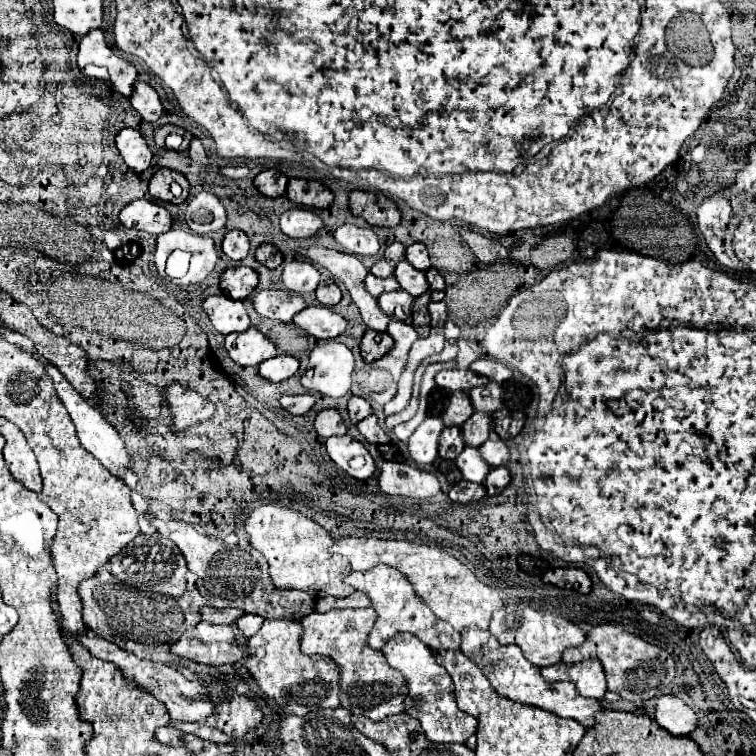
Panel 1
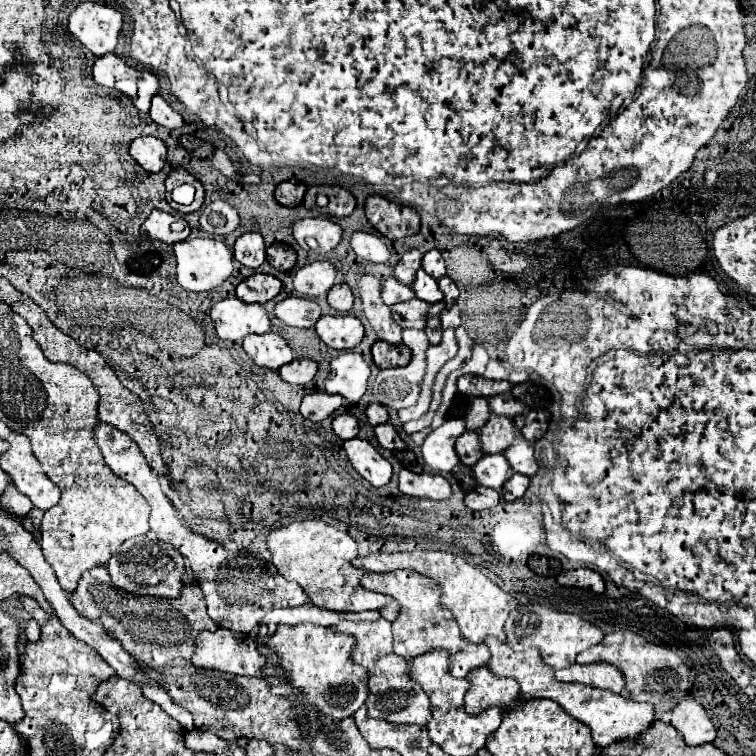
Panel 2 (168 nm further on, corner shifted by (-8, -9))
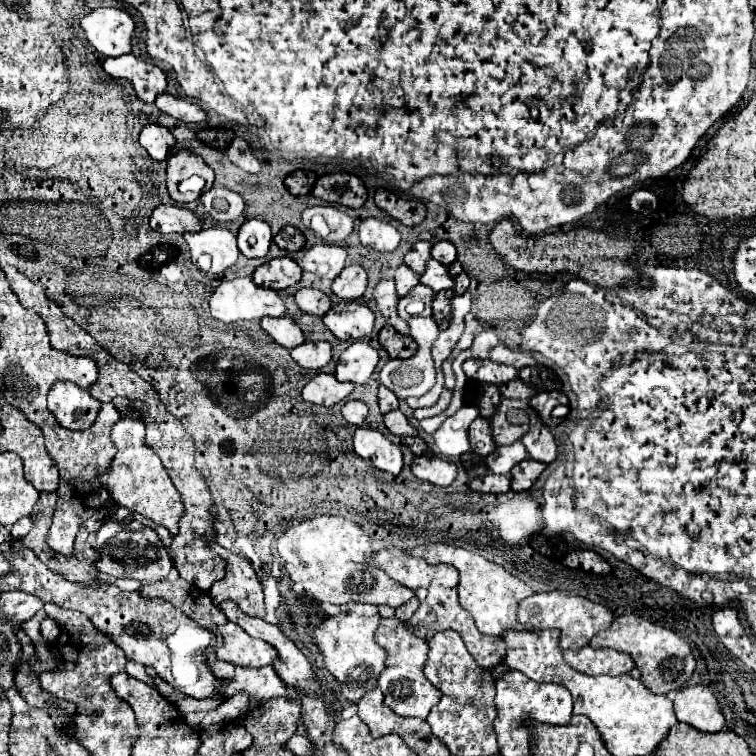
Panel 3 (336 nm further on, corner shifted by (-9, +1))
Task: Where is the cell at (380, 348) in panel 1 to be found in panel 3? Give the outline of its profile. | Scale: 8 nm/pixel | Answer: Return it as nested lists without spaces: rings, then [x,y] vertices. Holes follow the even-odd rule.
[[[385,326],[379,334],[381,346],[389,352],[391,358],[411,358],[417,352],[417,344],[411,336],[399,334],[395,328]]]

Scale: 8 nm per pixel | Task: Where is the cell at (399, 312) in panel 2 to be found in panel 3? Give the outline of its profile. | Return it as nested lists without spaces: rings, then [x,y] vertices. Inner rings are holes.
[[[417,284],[407,296],[403,296],[403,298],[399,300],[399,316],[401,316],[403,320],[409,320],[409,318],[411,318],[411,314],[405,312],[405,306],[407,306],[409,302],[413,302],[413,300],[425,302],[425,312],[423,312],[423,316],[431,316],[431,300],[433,300],[433,296],[435,296],[435,292],[433,292],[429,286]]]

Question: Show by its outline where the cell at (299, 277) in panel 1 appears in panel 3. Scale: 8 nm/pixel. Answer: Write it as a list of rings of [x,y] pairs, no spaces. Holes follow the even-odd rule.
[[[315,244],[307,250],[301,260],[301,268],[305,272],[313,272],[319,278],[337,278],[345,268],[347,250],[339,244]]]

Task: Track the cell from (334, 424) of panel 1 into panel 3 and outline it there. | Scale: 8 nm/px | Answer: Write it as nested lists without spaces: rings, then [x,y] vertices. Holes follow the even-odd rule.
[[[349,400],[345,406],[343,406],[343,418],[349,422],[349,424],[355,424],[355,426],[361,426],[365,422],[369,414],[369,408],[365,402],[361,400]]]

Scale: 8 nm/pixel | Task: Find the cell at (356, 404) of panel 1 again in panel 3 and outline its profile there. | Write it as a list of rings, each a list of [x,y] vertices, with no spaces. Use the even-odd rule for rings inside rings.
[[[379,386],[379,406],[381,406],[381,412],[387,414],[387,412],[399,408],[399,400],[391,390],[387,390],[385,386]]]

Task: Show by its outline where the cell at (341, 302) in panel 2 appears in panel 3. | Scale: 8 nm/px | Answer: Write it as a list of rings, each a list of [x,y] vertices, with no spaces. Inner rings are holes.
[[[349,264],[333,280],[333,292],[343,300],[357,300],[367,290],[367,272],[359,264]]]

